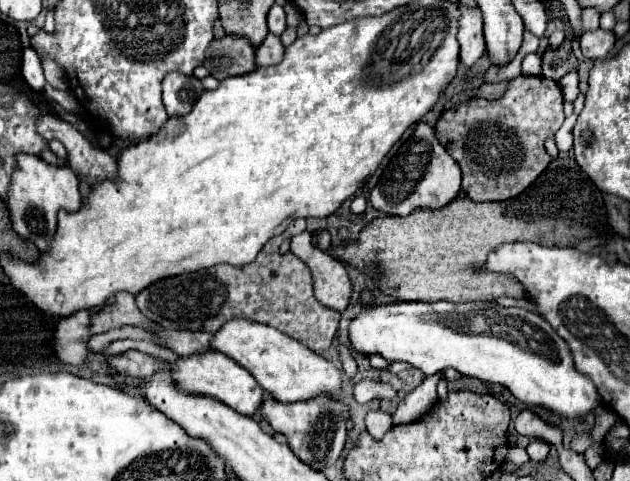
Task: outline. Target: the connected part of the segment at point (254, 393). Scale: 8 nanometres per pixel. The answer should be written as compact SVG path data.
M206 350L206 354L194 354L194 358L176 358L174 362L166 362L166 366L178 390L194 396L214 398L244 416L254 416L264 400L264 390L252 378L252 374L222 352Z

